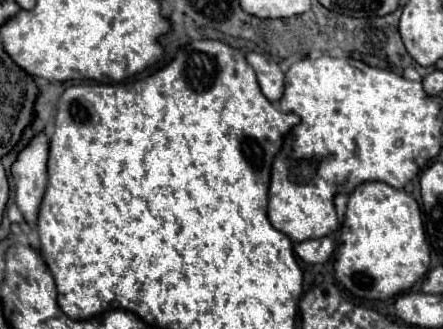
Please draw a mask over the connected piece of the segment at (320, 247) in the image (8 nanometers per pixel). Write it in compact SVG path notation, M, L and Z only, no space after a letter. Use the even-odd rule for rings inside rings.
M325 236L325 238L305 240L305 242L295 244L295 252L307 264L323 264L323 262L329 260L333 246L335 246L333 240L329 236Z

